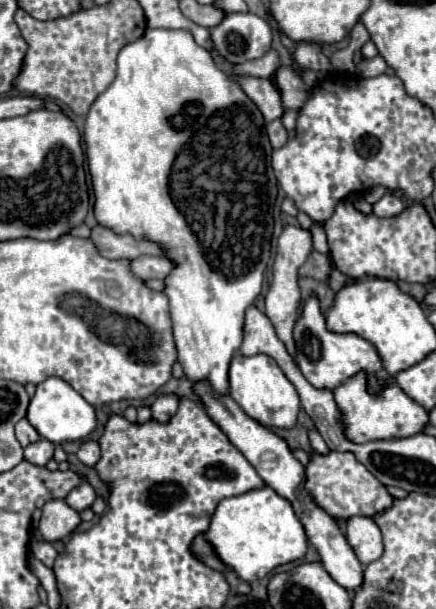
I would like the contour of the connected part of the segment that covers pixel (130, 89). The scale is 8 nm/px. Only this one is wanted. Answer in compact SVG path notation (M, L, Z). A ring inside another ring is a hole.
M148 28L140 38L122 46L116 58L116 78L112 84L94 100L84 124L84 142L88 156L88 170L94 184L94 216L100 226L112 228L114 232L132 232L132 236L148 236L148 240L156 240L164 244L166 258L176 264L176 268L168 274L166 296L170 298L170 316L174 324L174 340L178 348L178 362L184 368L186 378L196 382L206 382L212 392L218 396L228 394L228 368L232 356L238 352L242 344L242 316L246 308L254 302L262 288L262 276L270 258L270 238L272 238L272 208L276 200L276 178L272 172L270 156L272 146L266 136L266 122L258 106L244 94L236 80L230 80L212 60L210 52L198 46L192 38L190 30L166 30L166 28Z

